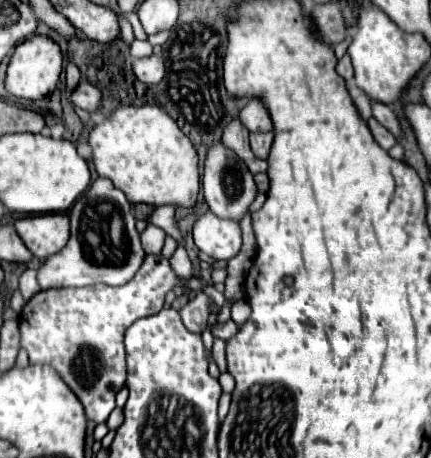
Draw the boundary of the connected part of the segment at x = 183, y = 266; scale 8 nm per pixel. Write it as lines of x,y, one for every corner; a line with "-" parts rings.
184,247
176,249
176,253
170,257
170,265
172,265
174,273
180,277
180,281
186,285
192,277
192,269
190,269
190,259
188,259

